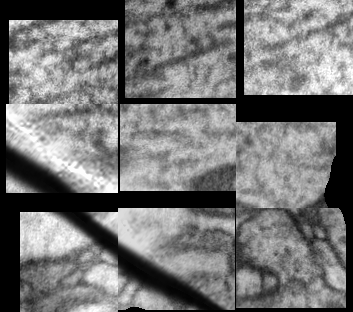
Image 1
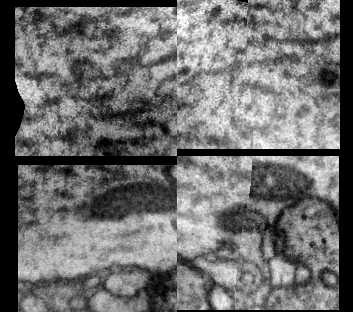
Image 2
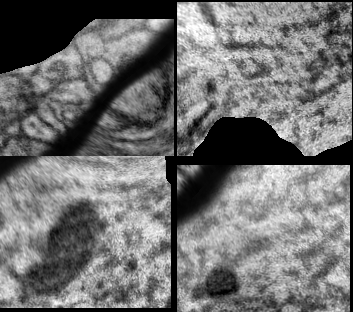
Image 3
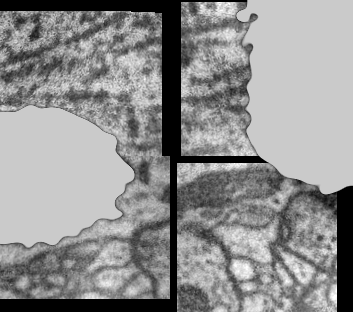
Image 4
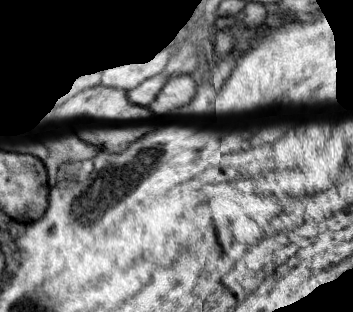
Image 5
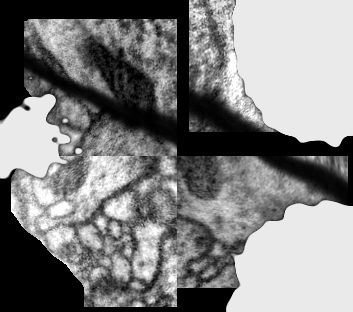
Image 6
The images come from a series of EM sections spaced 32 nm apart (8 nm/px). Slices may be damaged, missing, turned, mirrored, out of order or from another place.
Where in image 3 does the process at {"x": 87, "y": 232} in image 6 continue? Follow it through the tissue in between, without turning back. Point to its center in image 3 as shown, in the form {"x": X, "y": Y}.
{"x": 70, "y": 91}

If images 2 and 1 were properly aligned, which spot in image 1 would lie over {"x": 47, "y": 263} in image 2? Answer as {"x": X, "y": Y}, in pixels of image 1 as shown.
{"x": 38, "y": 236}

